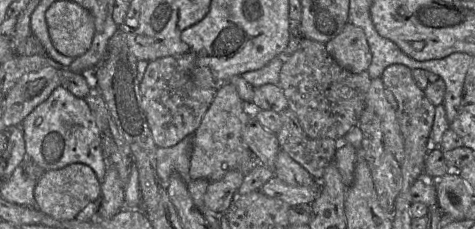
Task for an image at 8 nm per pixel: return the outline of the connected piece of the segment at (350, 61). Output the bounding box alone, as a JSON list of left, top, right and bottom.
[325,23,372,72]

